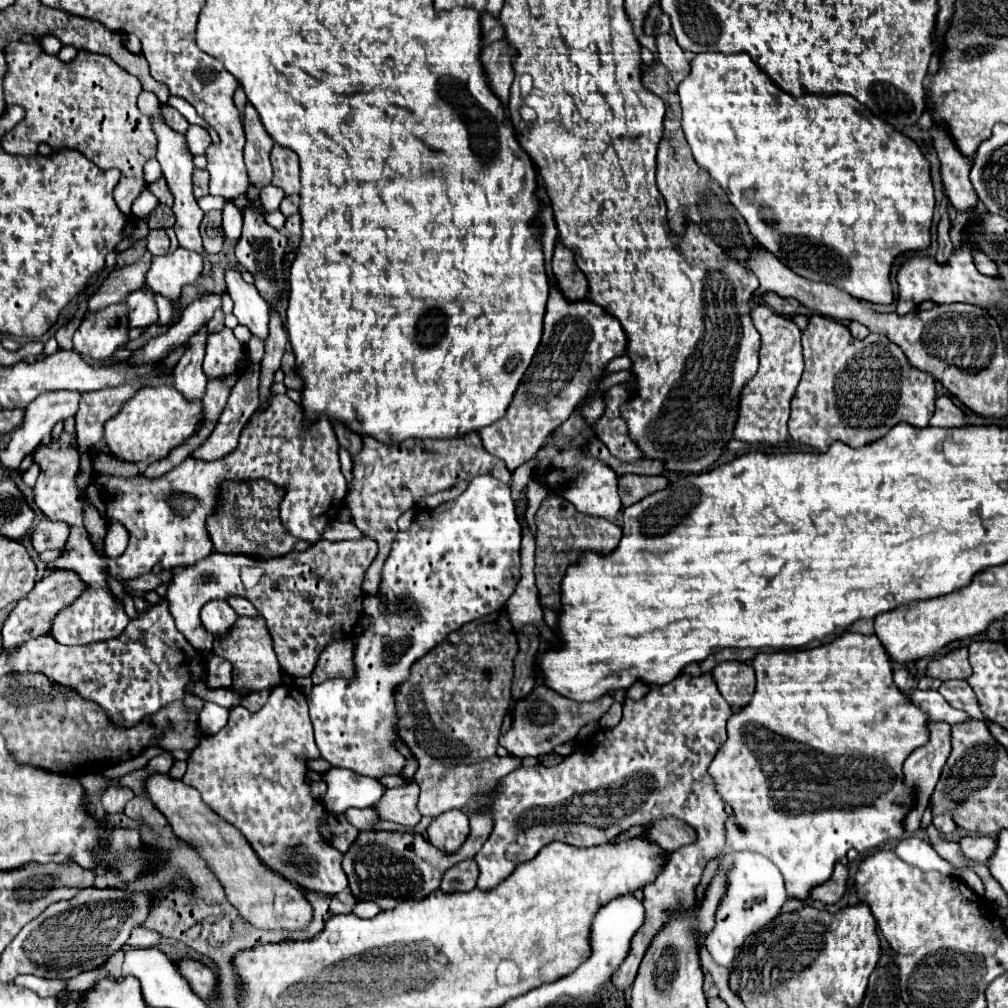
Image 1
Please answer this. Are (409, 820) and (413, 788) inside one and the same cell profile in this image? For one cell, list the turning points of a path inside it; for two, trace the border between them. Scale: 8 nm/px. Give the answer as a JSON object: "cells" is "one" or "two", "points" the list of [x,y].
{"cells":"one","points":[[410,804]]}

